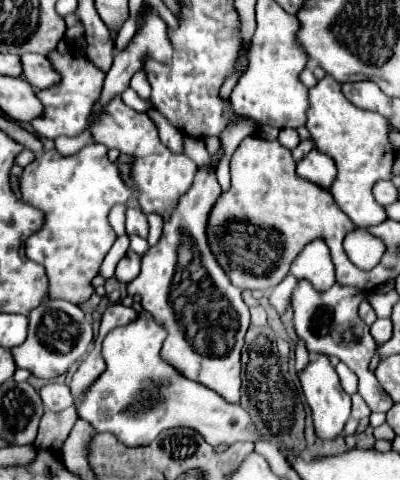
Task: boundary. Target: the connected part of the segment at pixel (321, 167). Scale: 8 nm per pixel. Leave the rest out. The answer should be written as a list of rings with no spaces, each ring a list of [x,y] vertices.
[[[313,148],[301,164],[297,164],[297,176],[317,184],[323,190],[329,190],[337,178],[337,168],[329,156],[323,156],[317,148]]]

